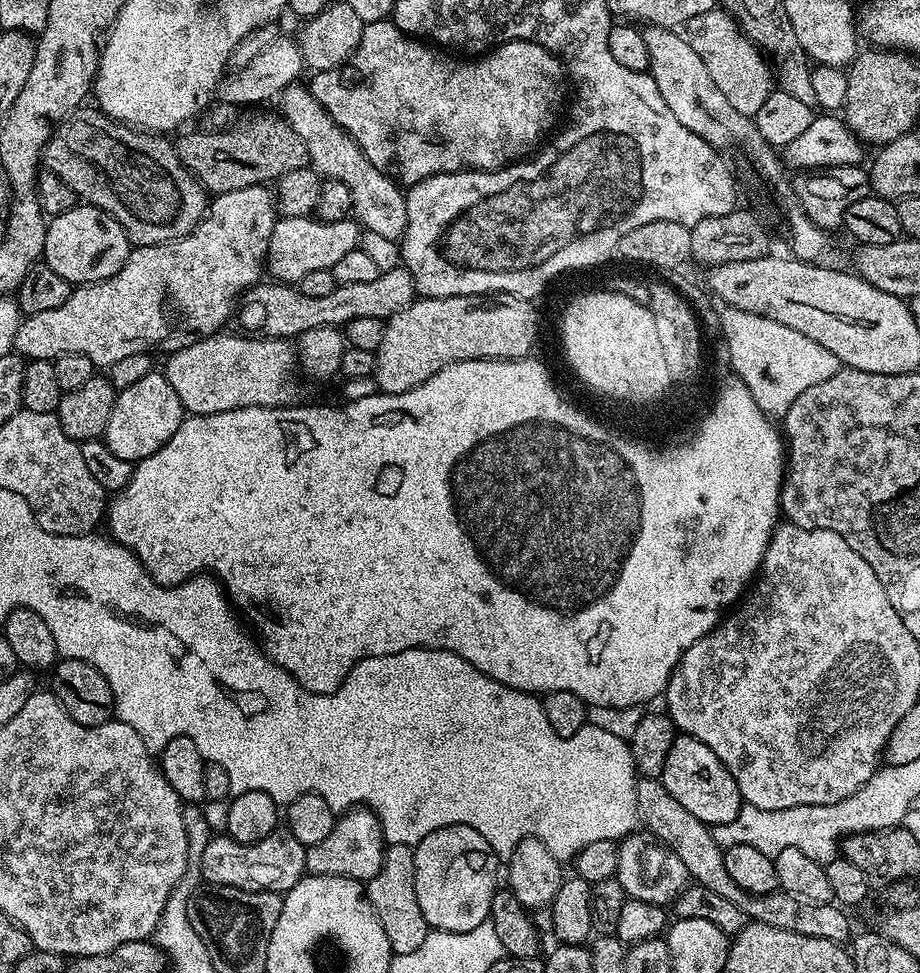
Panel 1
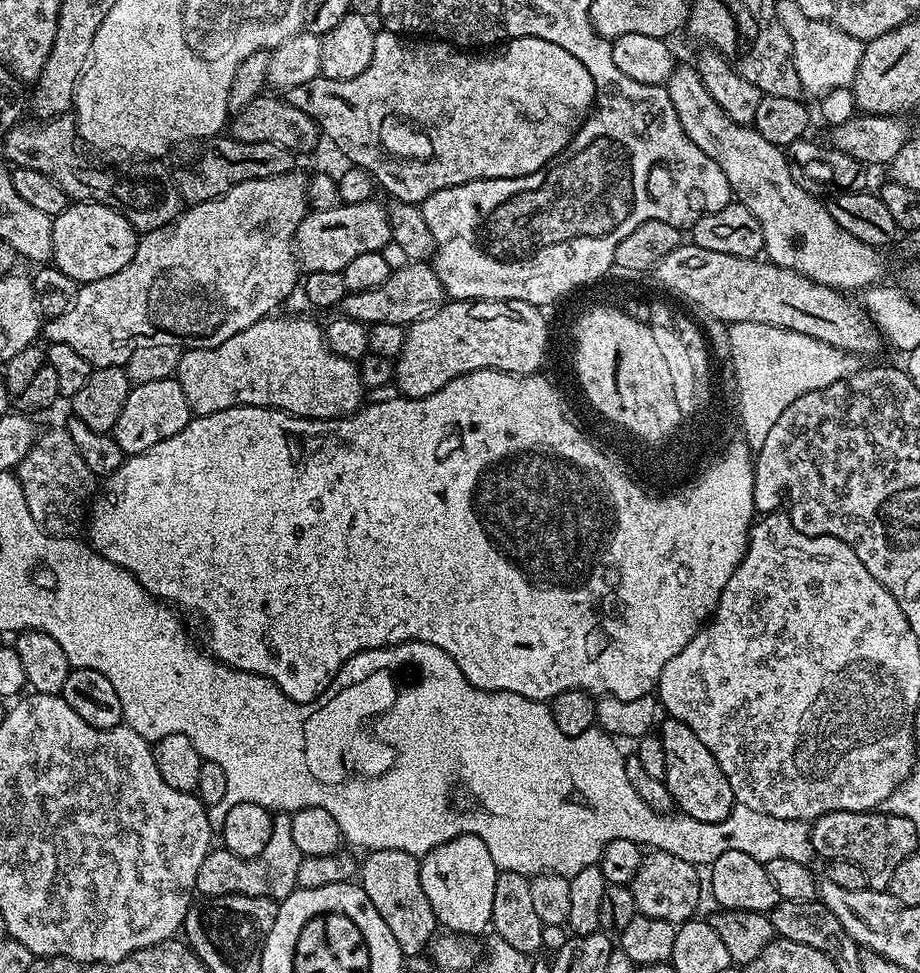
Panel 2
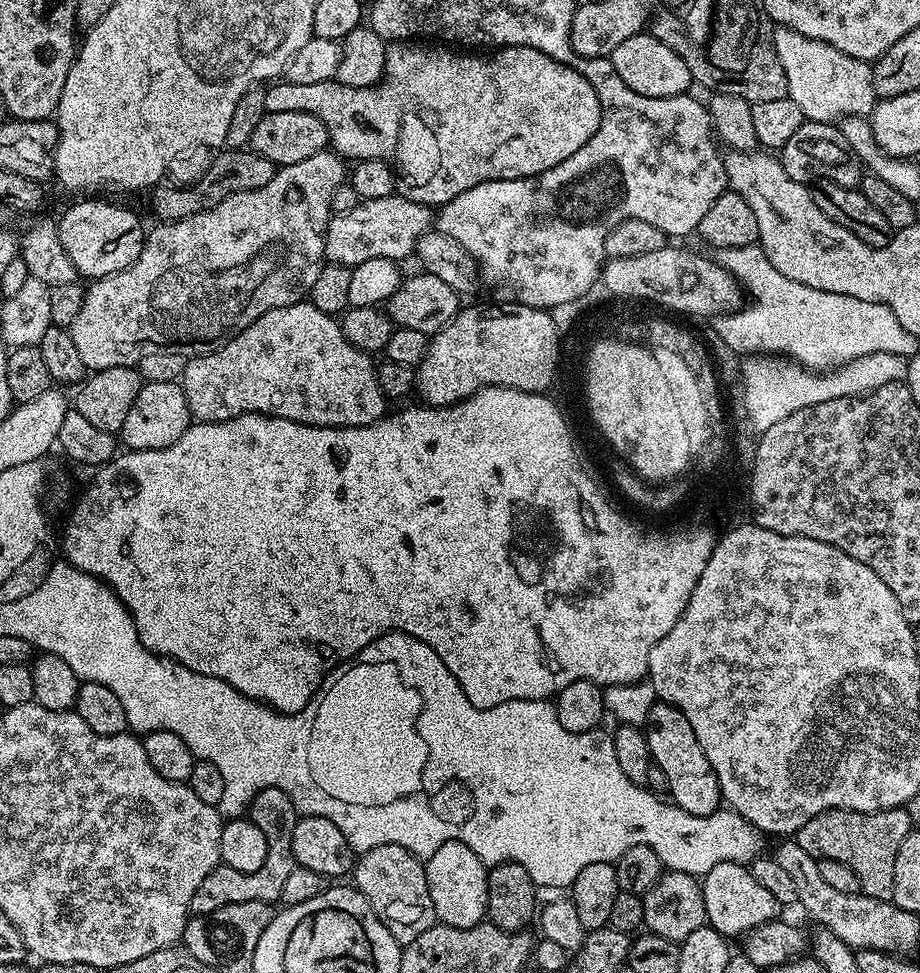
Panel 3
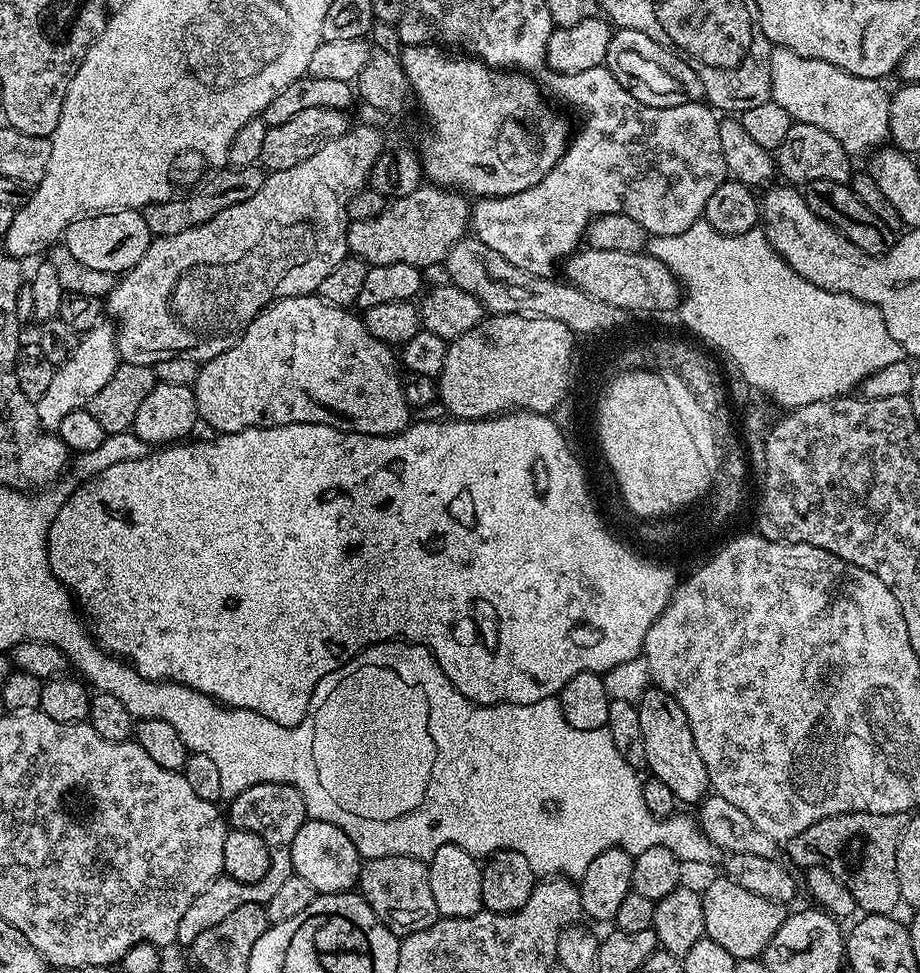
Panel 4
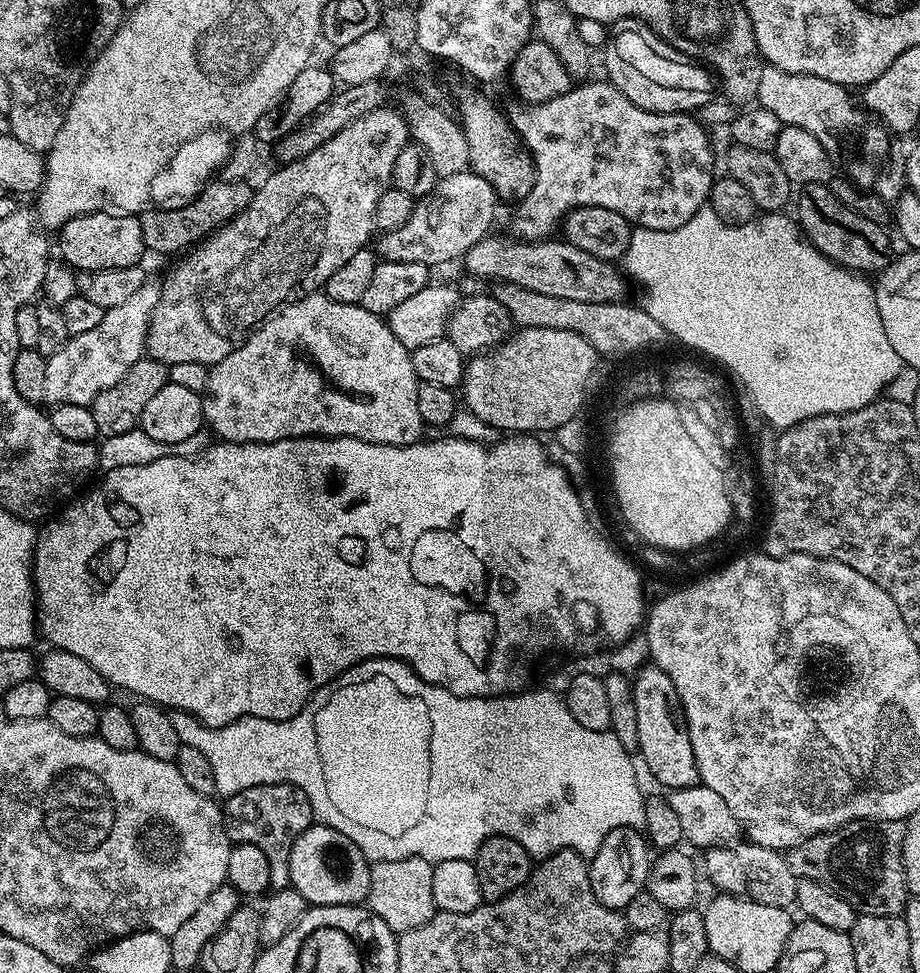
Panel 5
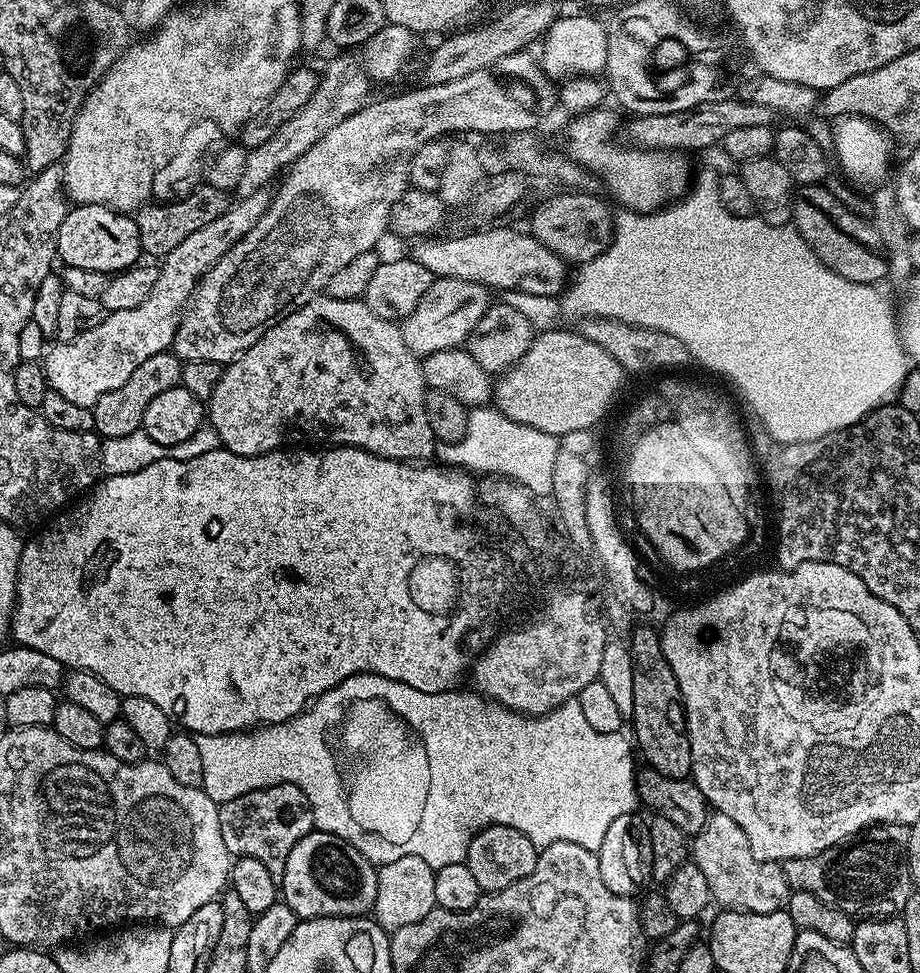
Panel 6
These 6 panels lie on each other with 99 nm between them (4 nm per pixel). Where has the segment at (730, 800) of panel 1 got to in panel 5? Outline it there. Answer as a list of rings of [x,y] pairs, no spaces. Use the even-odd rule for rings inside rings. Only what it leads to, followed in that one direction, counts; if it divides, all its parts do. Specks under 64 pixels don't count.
[[[647,663],[632,680],[632,693],[634,694],[634,707],[638,710],[638,756],[644,759],[644,764],[648,767],[648,772],[661,784],[661,789],[671,790],[674,788],[689,788],[700,783],[698,766],[694,762],[694,746],[690,746],[690,734],[688,733],[688,723],[684,720],[684,711],[680,709],[680,699],[678,690],[674,690],[674,682],[670,682],[670,677],[666,675],[666,670],[662,670],[654,663]]]

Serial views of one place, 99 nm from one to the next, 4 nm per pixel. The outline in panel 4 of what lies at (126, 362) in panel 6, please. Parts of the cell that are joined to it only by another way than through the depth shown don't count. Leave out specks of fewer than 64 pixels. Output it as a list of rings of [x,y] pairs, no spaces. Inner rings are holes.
[[[101,322],[95,324],[89,332],[83,333],[77,339],[74,354],[65,364],[56,368],[54,378],[50,378],[50,387],[40,400],[35,401],[36,412],[40,415],[40,425],[45,430],[59,430],[62,418],[71,414],[73,410],[87,408],[88,404],[114,378],[114,370],[120,363],[120,351],[116,349],[116,330],[111,323]]]

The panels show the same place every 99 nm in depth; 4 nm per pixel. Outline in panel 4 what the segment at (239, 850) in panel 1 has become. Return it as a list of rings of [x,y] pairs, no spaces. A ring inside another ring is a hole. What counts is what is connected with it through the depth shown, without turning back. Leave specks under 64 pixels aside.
[[[266,782],[265,784],[250,786],[230,800],[228,812],[226,808],[226,820],[232,828],[250,830],[258,834],[266,842],[270,850],[270,870],[266,870],[266,878],[262,882],[253,884],[243,884],[234,882],[234,878],[221,875],[194,902],[190,902],[186,914],[182,914],[182,922],[178,922],[178,934],[176,944],[190,946],[198,934],[210,930],[210,926],[215,926],[218,922],[223,922],[228,915],[238,906],[247,904],[267,905],[270,898],[274,898],[274,893],[286,883],[286,878],[293,876],[292,870],[292,847],[294,846],[294,834],[304,825],[306,819],[302,794],[292,785],[275,784]]]

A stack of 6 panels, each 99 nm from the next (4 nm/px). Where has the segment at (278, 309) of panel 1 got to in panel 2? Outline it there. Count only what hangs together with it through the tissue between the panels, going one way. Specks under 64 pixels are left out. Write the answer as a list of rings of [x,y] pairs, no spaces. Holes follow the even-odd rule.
[[[409,262],[401,268],[393,268],[390,278],[382,282],[382,286],[374,286],[374,290],[362,290],[361,292],[349,292],[340,303],[339,311],[348,316],[351,320],[362,322],[365,326],[373,324],[403,324],[405,326],[418,322],[430,314],[434,314],[446,302],[444,287],[438,278],[436,272],[428,262]]]

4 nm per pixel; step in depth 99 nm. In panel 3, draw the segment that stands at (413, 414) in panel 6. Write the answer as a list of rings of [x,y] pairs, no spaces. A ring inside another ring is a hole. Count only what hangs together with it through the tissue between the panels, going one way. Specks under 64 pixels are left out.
[[[297,302],[291,304],[289,308],[275,308],[266,314],[262,314],[262,318],[258,318],[253,324],[246,326],[246,330],[242,330],[242,334],[230,338],[230,342],[226,342],[218,350],[191,357],[186,362],[185,372],[182,377],[182,387],[186,394],[188,408],[192,411],[193,417],[197,421],[206,424],[238,418],[242,414],[260,412],[264,416],[277,416],[278,418],[293,420],[299,424],[313,424],[319,428],[357,428],[358,426],[366,426],[367,424],[378,422],[386,414],[386,408],[384,408],[386,398],[378,386],[378,378],[376,377],[377,365],[375,363],[372,364],[372,360],[373,357],[369,353],[358,350],[358,346],[350,343],[346,338],[341,321],[337,317],[318,310],[318,306],[313,304]]]

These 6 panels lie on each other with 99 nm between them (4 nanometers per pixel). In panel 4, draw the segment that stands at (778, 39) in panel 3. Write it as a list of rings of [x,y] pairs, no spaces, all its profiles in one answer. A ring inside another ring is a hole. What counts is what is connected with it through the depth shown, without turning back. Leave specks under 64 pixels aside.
[[[777,47],[770,54],[770,78],[771,100],[778,102],[792,121],[834,134],[849,156],[859,158],[867,148],[879,149],[889,139],[890,92],[881,81],[858,78],[838,66],[830,66],[830,62],[802,58],[794,50]]]

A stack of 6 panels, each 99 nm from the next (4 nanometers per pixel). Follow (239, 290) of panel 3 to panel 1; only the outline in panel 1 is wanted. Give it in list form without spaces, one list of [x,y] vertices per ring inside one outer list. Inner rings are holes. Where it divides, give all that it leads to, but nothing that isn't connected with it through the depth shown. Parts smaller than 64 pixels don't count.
[[[255,184],[254,186],[246,186],[242,190],[230,190],[229,192],[221,192],[211,197],[208,211],[204,214],[198,227],[190,234],[186,234],[177,240],[168,240],[164,244],[141,244],[133,247],[128,253],[126,262],[122,266],[122,270],[118,270],[118,274],[114,274],[110,278],[106,278],[97,284],[81,284],[73,287],[70,298],[66,298],[66,302],[62,302],[62,306],[56,307],[54,310],[46,310],[42,314],[34,314],[33,316],[24,316],[18,326],[18,334],[12,343],[13,349],[25,361],[30,360],[50,360],[62,354],[82,354],[86,358],[90,358],[90,362],[94,366],[109,366],[114,362],[118,362],[120,358],[126,358],[128,355],[138,354],[139,352],[147,353],[152,348],[165,348],[165,353],[171,354],[180,348],[190,346],[194,342],[198,342],[207,336],[215,336],[225,327],[224,324],[228,319],[233,319],[234,309],[237,307],[238,301],[243,297],[249,288],[256,287],[261,283],[262,277],[266,272],[266,261],[268,258],[268,243],[272,237],[272,231],[278,219],[278,205],[276,197],[271,187]]]

